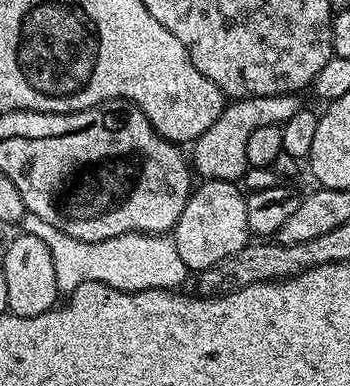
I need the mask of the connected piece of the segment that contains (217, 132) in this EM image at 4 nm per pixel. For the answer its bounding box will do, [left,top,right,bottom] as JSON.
[189,94,301,182]

